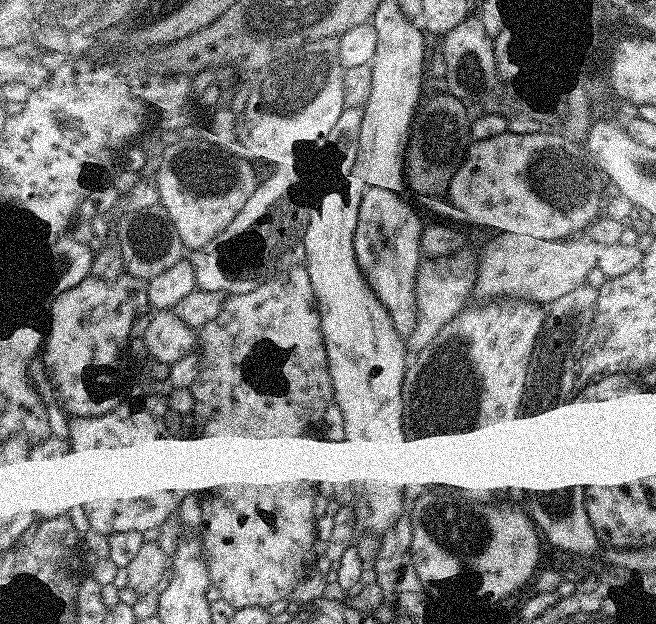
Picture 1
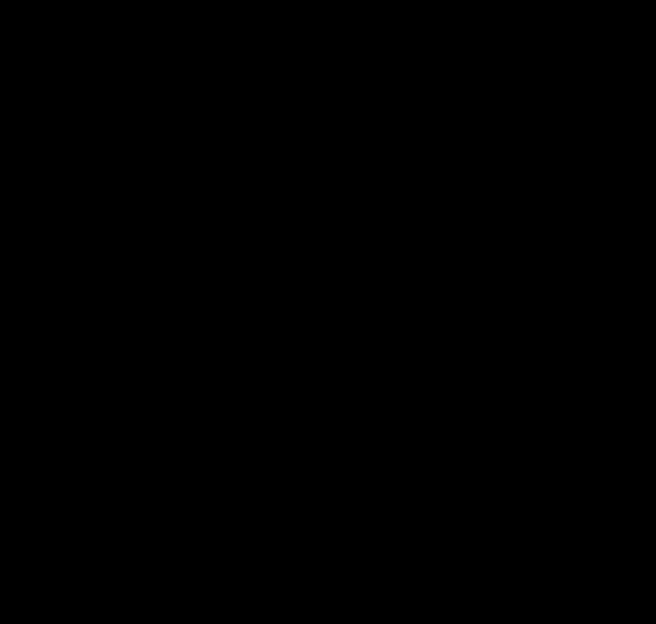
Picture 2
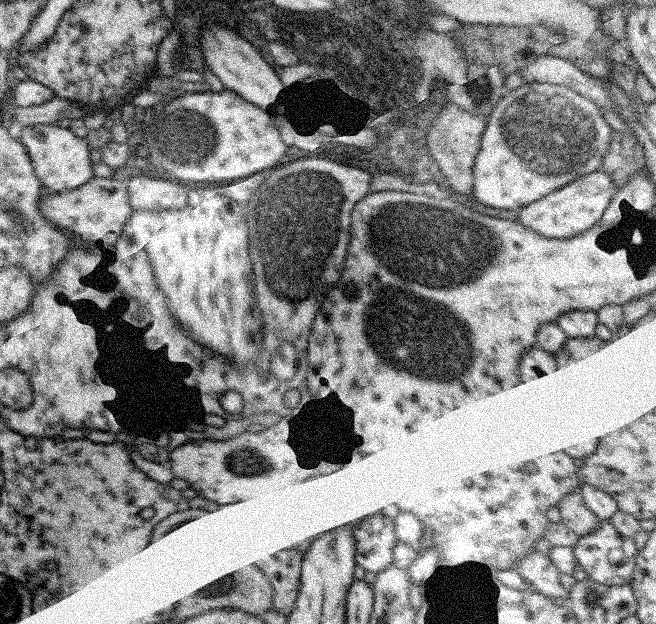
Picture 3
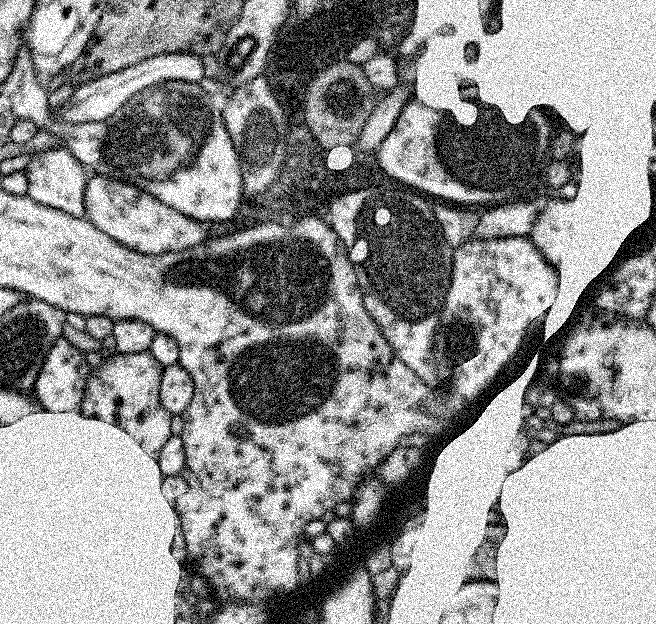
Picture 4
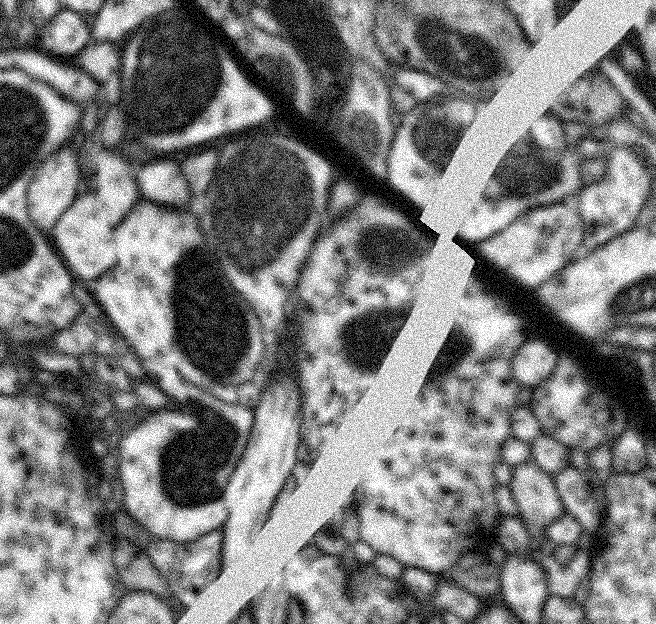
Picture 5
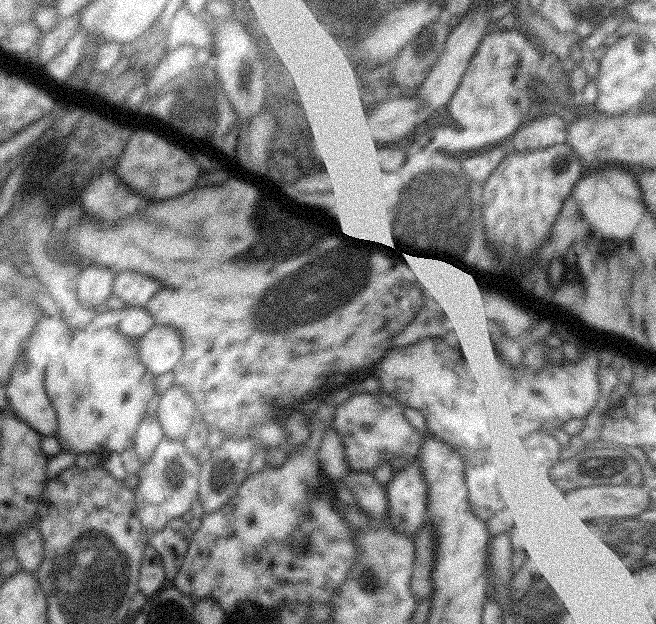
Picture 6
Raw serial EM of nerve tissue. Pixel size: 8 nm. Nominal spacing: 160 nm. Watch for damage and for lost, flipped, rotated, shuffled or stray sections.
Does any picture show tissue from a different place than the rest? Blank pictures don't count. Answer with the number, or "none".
none

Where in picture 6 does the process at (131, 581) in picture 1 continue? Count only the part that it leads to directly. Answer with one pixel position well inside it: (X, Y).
(175, 411)

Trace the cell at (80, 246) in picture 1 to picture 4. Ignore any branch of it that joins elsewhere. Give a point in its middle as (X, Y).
(14, 347)

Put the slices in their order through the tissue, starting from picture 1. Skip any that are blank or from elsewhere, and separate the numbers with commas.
1, 5, 4, 3, 6

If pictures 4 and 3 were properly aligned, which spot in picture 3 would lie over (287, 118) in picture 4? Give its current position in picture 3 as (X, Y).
(414, 116)

